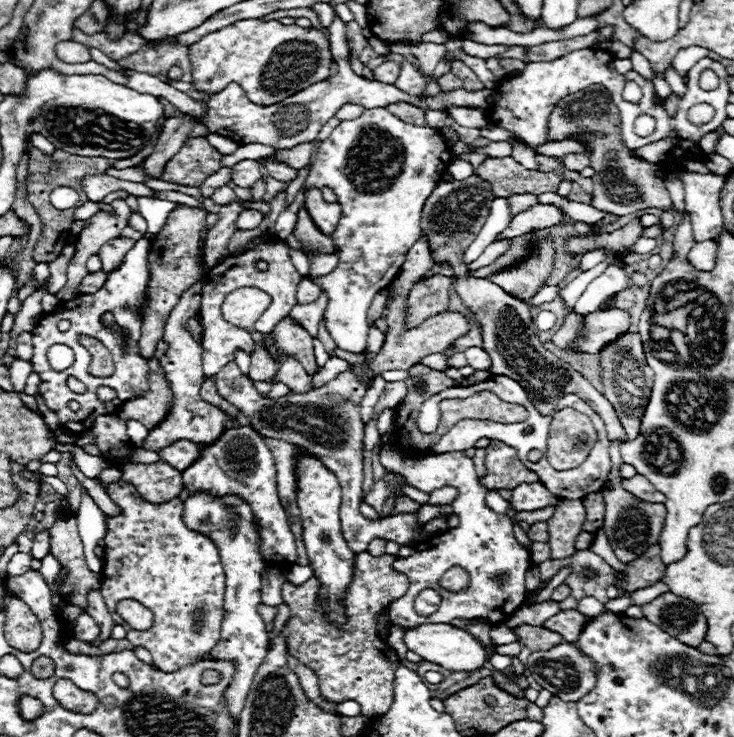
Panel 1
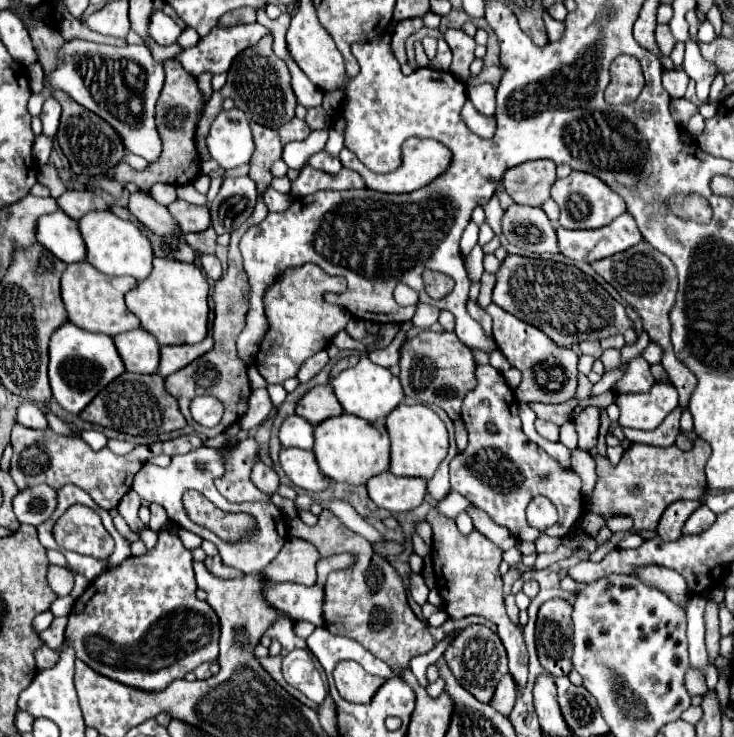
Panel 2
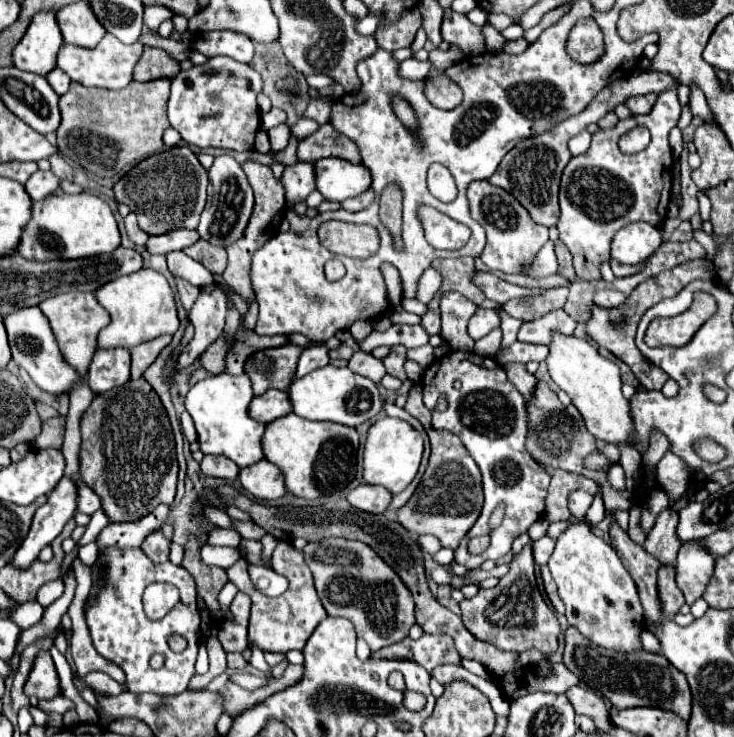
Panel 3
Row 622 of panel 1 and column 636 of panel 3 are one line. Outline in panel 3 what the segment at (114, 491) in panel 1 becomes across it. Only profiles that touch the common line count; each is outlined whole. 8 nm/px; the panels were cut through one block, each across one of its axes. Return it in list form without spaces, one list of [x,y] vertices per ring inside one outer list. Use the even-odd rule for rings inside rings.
[[[676,88],[660,92],[650,114],[620,120],[612,130],[600,130],[592,136],[592,146],[586,154],[568,162],[560,184],[560,240],[574,256],[576,274],[584,280],[600,280],[600,262],[610,258],[612,236],[630,222],[650,222],[660,226],[666,220],[672,190],[672,148],[668,144],[668,132],[680,120],[682,106],[678,102]],[[636,126],[650,130],[650,144],[642,152],[624,154],[618,148],[620,136]]]

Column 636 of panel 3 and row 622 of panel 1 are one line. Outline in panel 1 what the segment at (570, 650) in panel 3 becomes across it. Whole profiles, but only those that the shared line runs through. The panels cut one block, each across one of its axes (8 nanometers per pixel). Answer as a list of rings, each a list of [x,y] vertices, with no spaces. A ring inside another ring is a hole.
[[[666,592],[664,596],[658,596],[650,604],[642,606],[644,618],[652,624],[664,628],[670,636],[676,636],[676,640],[696,648],[700,642],[704,642],[708,624],[702,610],[692,604],[690,600],[684,600],[680,596],[674,596],[672,592]]]

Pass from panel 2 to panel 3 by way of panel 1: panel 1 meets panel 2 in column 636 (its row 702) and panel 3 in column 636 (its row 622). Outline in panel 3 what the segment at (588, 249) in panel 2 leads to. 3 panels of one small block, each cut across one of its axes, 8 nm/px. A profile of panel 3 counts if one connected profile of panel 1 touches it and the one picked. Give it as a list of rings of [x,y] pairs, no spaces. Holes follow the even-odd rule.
[[[632,222],[612,238],[610,258],[620,264],[640,264],[662,244],[660,232],[648,222]]]

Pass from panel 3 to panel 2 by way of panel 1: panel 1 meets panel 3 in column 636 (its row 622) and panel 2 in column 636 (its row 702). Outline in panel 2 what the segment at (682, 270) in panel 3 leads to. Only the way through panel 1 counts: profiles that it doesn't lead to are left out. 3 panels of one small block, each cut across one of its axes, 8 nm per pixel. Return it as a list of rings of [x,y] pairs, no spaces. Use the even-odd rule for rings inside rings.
[[[640,355],[629,361],[623,377],[611,388],[611,391],[616,394],[647,392],[653,384],[651,366]]]

